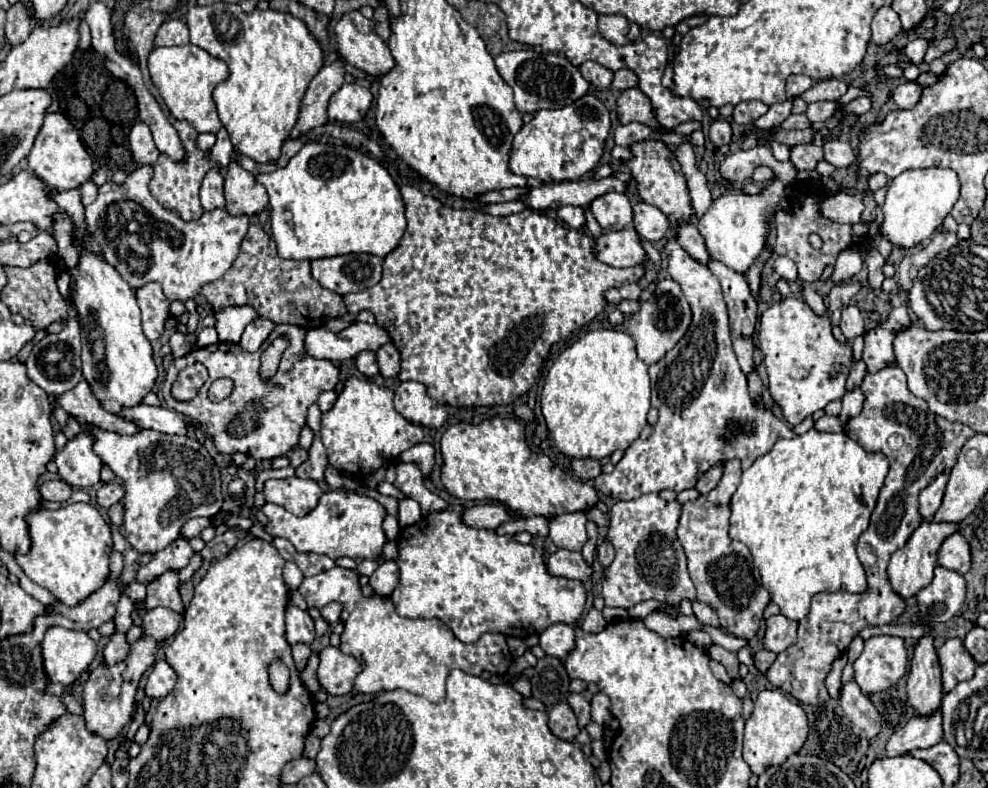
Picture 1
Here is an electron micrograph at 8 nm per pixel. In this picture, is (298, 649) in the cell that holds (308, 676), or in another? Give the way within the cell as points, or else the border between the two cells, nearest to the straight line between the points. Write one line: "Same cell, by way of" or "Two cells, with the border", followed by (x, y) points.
Two cells, with the border (300, 673), (302, 673), (302, 671), (308, 666), (308, 661), (309, 658), (312, 656), (312, 653)

